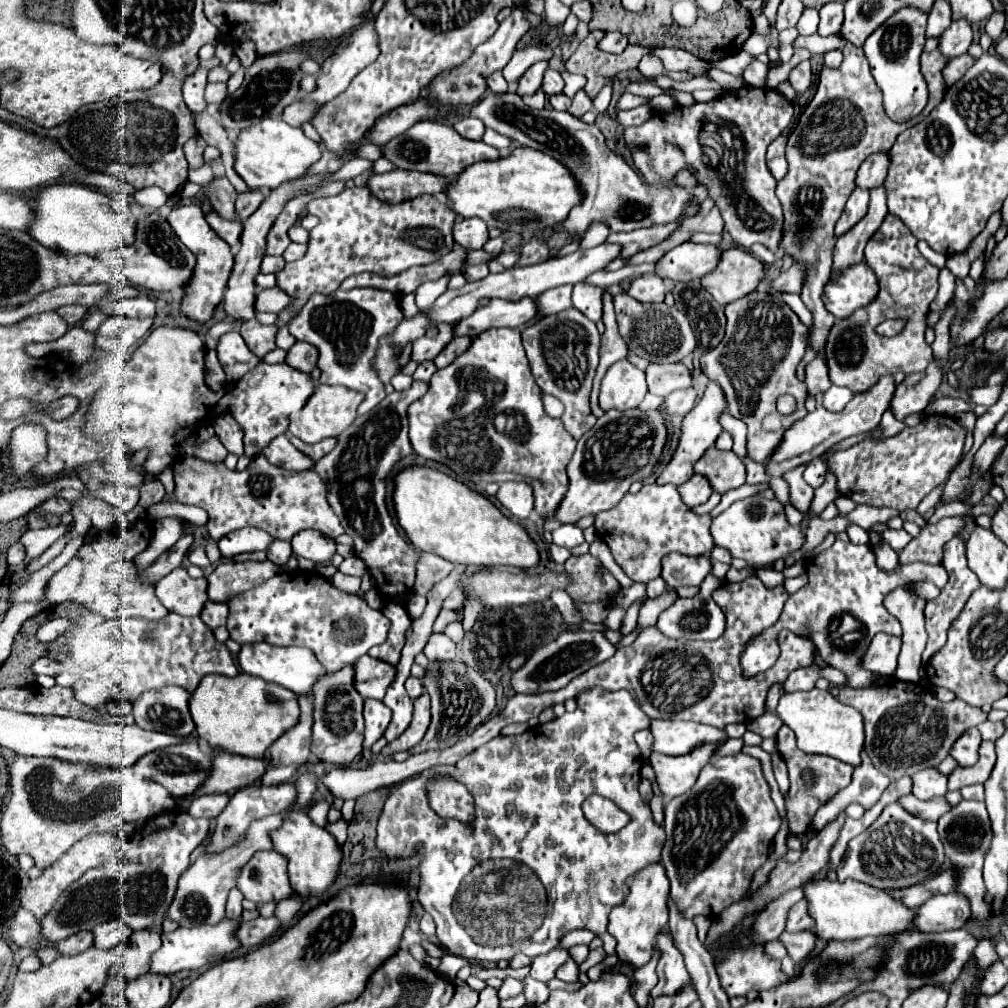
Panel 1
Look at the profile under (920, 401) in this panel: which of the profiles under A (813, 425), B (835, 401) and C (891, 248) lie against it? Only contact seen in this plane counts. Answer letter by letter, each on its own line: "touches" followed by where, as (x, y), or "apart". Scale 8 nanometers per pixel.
A: touches (892, 395)
B: apart
C: touches (921, 371)

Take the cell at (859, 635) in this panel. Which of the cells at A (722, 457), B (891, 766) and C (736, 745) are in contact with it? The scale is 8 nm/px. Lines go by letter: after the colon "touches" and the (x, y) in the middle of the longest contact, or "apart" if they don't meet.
A: apart
B: touches (859, 687)
C: apart

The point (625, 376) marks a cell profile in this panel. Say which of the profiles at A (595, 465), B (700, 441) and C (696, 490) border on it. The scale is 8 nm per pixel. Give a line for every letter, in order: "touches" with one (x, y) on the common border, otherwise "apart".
A: touches (622, 410)
B: apart
C: apart

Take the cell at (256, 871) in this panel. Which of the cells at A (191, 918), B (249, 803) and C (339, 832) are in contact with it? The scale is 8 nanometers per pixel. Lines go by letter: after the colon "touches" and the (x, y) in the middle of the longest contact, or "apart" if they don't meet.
A: touches (246, 862)
B: apart
C: apart

